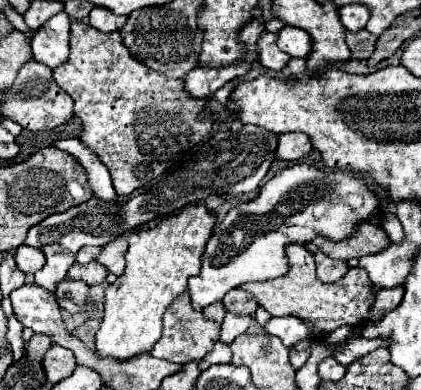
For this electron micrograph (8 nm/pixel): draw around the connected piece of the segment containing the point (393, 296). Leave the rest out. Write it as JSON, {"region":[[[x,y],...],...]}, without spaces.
{"region":[[[395,286],[393,290],[379,290],[377,300],[375,300],[373,308],[369,310],[369,320],[379,322],[387,312],[397,308],[403,300],[403,292],[405,292],[403,286]]]}

